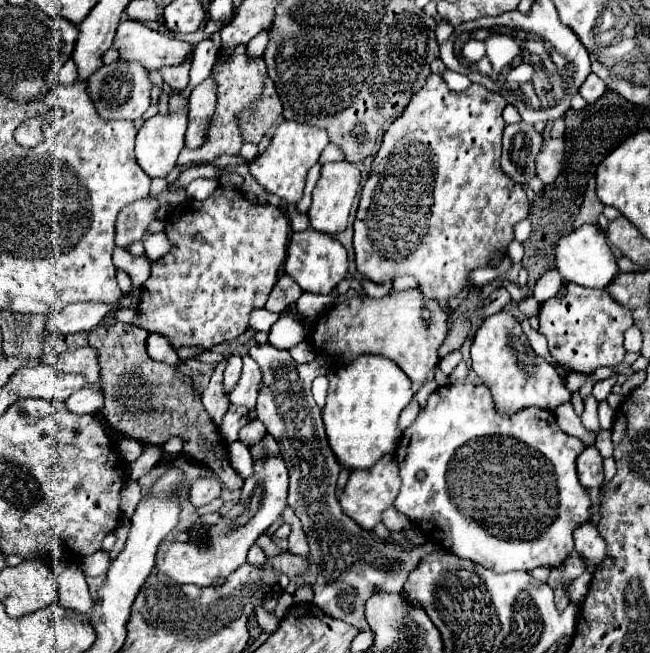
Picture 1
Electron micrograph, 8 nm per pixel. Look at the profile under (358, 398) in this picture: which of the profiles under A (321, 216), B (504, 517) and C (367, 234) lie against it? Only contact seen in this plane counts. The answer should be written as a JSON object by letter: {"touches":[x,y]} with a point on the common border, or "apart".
{"A":"apart","B":{"touches":[398,441]},"C":"apart"}

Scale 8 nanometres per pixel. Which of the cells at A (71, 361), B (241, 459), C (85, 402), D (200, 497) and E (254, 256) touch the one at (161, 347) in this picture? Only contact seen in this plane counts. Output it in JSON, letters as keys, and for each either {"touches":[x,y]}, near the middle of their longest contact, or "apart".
{"A":"apart","B":"apart","C":"apart","D":"apart","E":{"touches":[165,338]}}

